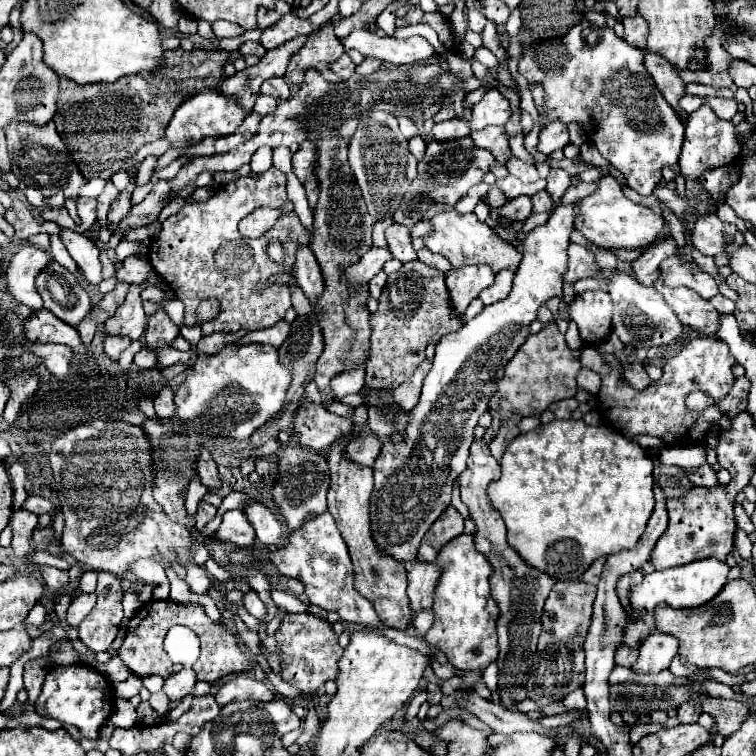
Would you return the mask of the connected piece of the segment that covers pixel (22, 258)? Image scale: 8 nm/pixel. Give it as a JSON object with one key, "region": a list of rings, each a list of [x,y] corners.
{"region":[[[24,245],[10,261],[6,269],[6,281],[10,293],[18,303],[24,303],[32,309],[42,309],[42,299],[36,291],[36,277],[40,271],[50,265],[52,253],[36,249],[34,245]]]}

